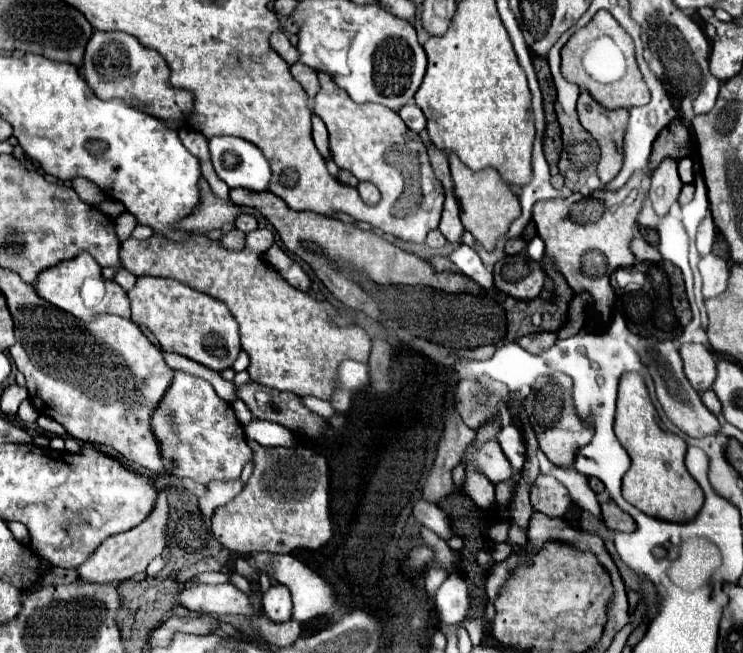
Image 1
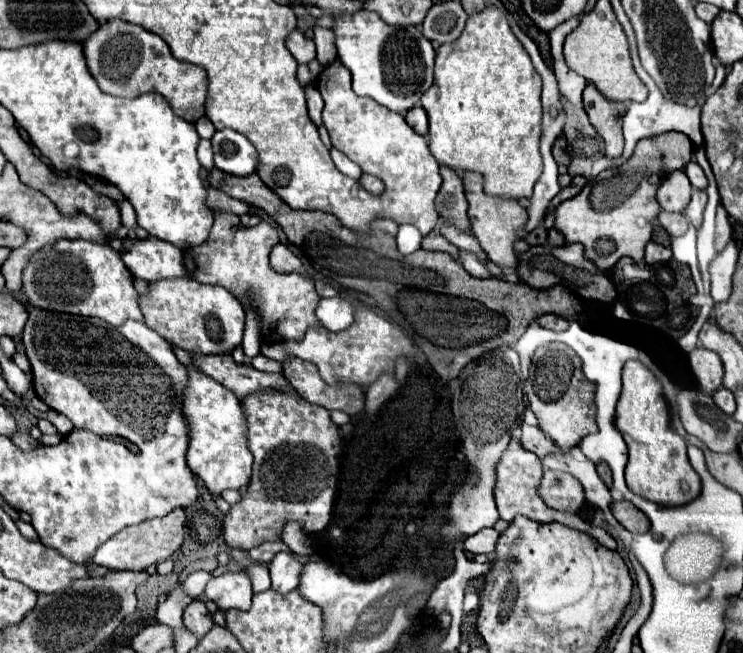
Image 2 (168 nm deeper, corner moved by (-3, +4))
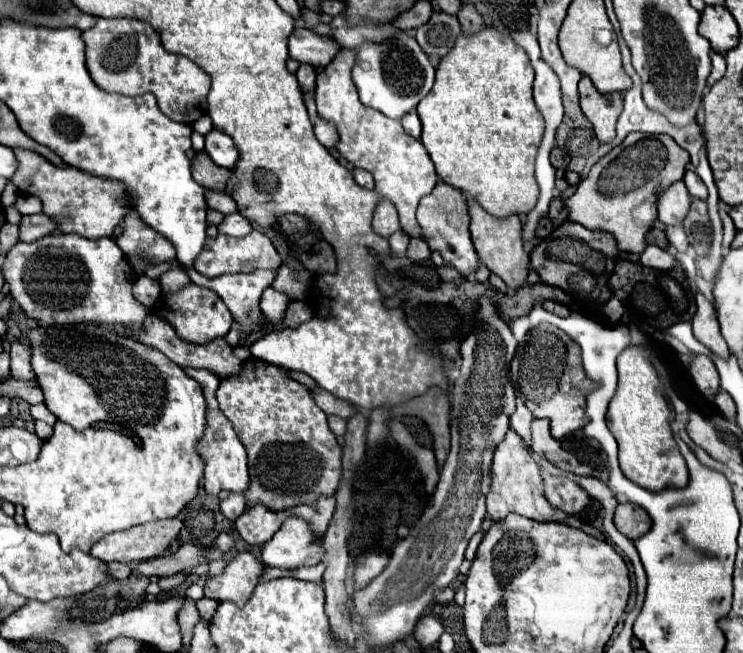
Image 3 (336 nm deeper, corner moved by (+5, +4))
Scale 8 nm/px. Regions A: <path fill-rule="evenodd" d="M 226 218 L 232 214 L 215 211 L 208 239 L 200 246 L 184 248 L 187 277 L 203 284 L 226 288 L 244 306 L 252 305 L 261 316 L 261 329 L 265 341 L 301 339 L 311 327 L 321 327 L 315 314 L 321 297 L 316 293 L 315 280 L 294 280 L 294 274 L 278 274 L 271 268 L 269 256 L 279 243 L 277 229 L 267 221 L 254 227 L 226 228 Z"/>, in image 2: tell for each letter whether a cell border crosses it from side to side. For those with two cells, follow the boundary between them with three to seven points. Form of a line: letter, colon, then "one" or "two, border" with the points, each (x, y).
A: one

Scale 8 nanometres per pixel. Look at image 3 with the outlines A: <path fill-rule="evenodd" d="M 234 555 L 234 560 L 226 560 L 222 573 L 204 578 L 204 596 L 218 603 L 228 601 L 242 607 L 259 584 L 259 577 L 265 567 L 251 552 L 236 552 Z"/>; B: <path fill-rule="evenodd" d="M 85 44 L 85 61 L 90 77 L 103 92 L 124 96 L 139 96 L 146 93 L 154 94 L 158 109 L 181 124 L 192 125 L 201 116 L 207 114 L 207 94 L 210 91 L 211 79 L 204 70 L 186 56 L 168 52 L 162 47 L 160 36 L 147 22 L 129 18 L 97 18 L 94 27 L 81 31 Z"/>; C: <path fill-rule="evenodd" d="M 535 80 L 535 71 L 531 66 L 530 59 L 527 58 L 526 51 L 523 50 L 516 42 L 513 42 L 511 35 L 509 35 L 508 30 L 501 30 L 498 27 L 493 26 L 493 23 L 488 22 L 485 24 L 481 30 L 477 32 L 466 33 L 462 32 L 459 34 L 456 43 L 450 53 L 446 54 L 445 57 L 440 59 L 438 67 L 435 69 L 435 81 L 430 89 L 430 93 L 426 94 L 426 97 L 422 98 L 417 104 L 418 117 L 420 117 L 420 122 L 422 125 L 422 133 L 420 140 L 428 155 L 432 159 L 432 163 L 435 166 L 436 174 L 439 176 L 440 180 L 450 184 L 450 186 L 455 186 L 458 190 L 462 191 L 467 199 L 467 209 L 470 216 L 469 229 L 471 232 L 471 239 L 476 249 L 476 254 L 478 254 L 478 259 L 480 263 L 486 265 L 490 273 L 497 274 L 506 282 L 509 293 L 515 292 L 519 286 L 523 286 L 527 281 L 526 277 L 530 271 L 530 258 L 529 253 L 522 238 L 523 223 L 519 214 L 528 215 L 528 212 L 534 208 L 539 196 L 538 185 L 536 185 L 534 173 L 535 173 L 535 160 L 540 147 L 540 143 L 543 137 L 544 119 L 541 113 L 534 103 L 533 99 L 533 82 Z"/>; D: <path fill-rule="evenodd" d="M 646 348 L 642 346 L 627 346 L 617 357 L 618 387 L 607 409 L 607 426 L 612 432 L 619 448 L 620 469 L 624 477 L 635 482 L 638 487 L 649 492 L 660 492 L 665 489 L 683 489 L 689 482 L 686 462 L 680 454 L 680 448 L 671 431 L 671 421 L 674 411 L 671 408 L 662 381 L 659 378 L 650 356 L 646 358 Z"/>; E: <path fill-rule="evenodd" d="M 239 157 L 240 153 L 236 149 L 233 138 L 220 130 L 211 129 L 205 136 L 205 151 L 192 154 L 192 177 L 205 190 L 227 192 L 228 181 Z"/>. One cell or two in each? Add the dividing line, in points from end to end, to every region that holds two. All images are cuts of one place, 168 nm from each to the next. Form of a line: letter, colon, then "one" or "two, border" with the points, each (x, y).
A: one
B: one
C: two, border (468, 198), (474, 199), (494, 216), (501, 217), (511, 213), (517, 215)
D: one
E: two, border (205, 151), (215, 163), (232, 171)

